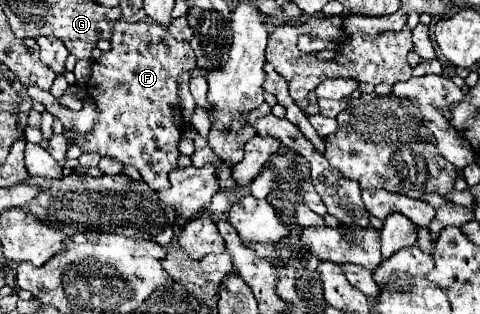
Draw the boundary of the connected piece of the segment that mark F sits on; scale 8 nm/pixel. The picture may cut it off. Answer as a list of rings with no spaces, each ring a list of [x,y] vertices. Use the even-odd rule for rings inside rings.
[[[146,16],[140,22],[126,22],[120,18],[114,24],[112,34],[112,48],[104,52],[94,64],[90,82],[86,86],[88,96],[94,100],[94,104],[102,110],[100,118],[94,124],[94,130],[78,138],[76,144],[84,152],[98,152],[100,156],[112,156],[120,160],[122,164],[132,164],[142,174],[142,180],[152,190],[168,188],[168,174],[178,168],[176,160],[180,156],[178,142],[182,136],[182,108],[180,108],[180,96],[178,96],[178,76],[182,72],[192,72],[196,68],[194,50],[190,48],[192,40],[192,28],[188,26],[188,16],[174,18],[170,28],[164,28],[162,24],[156,24],[150,16]]]

